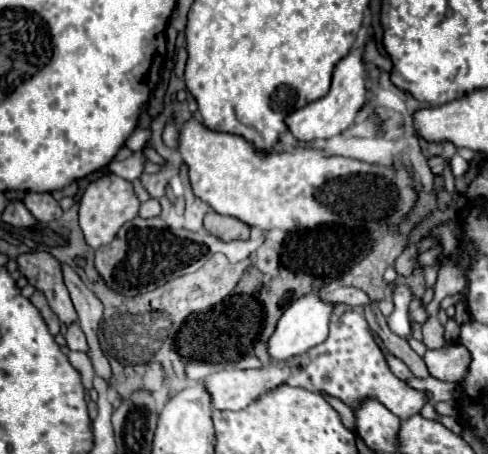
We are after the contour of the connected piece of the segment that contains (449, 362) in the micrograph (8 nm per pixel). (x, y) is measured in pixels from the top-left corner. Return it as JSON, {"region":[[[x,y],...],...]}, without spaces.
{"region":[[[445,345],[441,349],[427,349],[423,359],[429,373],[435,379],[447,383],[459,383],[471,361],[463,345]]]}

